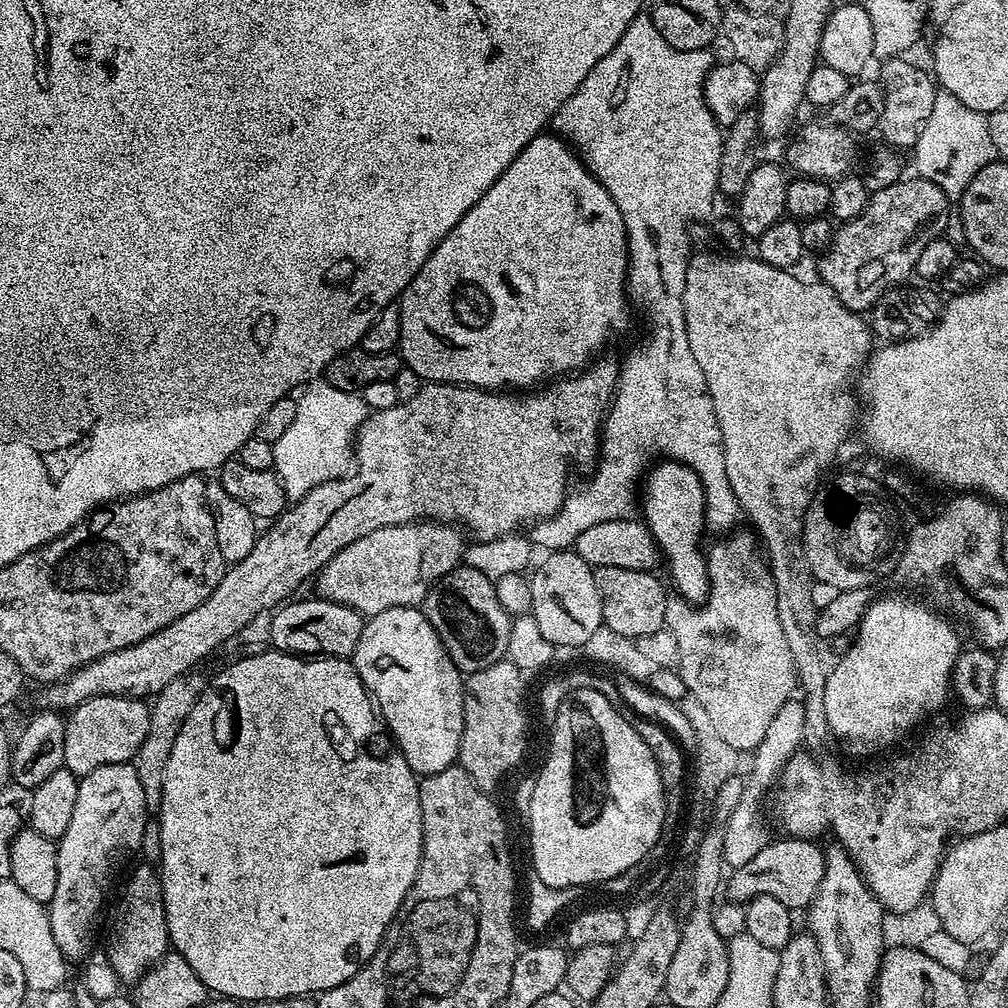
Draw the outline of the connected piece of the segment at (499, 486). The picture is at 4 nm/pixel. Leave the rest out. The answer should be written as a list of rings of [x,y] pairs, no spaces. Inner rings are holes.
[[[604,358],[593,359],[587,365],[586,370],[569,374],[563,378],[553,379],[551,382],[545,383],[539,390],[528,390],[523,394],[513,394],[508,390],[469,388],[466,384],[433,384],[428,382],[420,387],[418,394],[414,394],[414,398],[402,400],[399,404],[390,406],[390,410],[372,412],[364,419],[362,426],[356,430],[356,439],[354,441],[354,470],[349,471],[348,475],[340,477],[339,480],[322,482],[322,486],[314,486],[310,490],[310,494],[306,494],[301,500],[295,501],[291,506],[285,507],[284,512],[265,527],[268,529],[265,532],[263,529],[257,535],[256,541],[254,542],[254,550],[250,550],[250,554],[246,554],[246,558],[242,558],[242,562],[231,565],[225,571],[222,582],[218,582],[218,586],[214,586],[214,590],[210,594],[210,598],[206,598],[206,602],[194,606],[194,610],[190,610],[190,614],[182,614],[182,618],[174,618],[174,622],[170,622],[170,626],[162,626],[162,630],[158,630],[158,634],[150,634],[150,638],[142,638],[142,642],[138,642],[134,646],[126,646],[122,650],[114,650],[110,654],[106,654],[102,658],[98,658],[94,662],[82,666],[76,672],[72,672],[69,676],[64,677],[63,680],[58,680],[55,684],[47,685],[43,689],[43,707],[48,710],[71,710],[77,708],[82,702],[86,702],[90,698],[98,698],[99,696],[135,696],[137,698],[157,696],[165,686],[170,682],[174,682],[174,678],[193,671],[197,667],[196,663],[203,656],[210,655],[215,648],[222,647],[231,636],[238,635],[255,616],[260,616],[263,612],[265,614],[271,613],[289,598],[295,597],[299,593],[296,591],[299,590],[300,583],[307,576],[309,578],[315,577],[320,569],[324,567],[324,564],[330,562],[330,558],[334,558],[334,554],[338,554],[338,550],[350,546],[350,542],[362,538],[362,534],[370,534],[370,530],[378,530],[382,526],[410,524],[413,520],[427,518],[429,520],[438,520],[457,525],[469,533],[472,531],[474,534],[473,537],[476,540],[492,540],[496,536],[507,536],[515,533],[519,529],[516,528],[519,524],[526,523],[525,525],[527,525],[529,522],[535,522],[541,518],[552,516],[563,506],[565,495],[569,491],[568,471],[575,464],[590,463],[589,465],[591,465],[597,459],[600,450],[600,438],[604,417],[612,403],[612,397],[616,394],[616,384],[620,381],[620,364],[617,361],[600,359]]]

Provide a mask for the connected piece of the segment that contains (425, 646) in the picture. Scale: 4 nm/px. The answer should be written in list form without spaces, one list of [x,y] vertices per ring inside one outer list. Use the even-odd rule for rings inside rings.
[[[419,607],[391,608],[382,610],[382,614],[377,616],[367,617],[362,638],[358,638],[358,646],[350,659],[378,709],[384,727],[417,777],[438,774],[438,770],[446,770],[457,763],[464,729],[464,680],[446,646],[442,646],[434,626],[430,626]]]

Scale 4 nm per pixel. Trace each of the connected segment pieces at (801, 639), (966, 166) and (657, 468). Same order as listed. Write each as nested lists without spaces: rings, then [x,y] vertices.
[[[697,251],[688,260],[688,269],[686,270],[686,294],[684,295],[684,313],[686,314],[686,338],[690,338],[690,351],[694,354],[694,359],[698,361],[698,366],[702,366],[702,374],[706,374],[706,386],[710,398],[714,402],[714,414],[718,418],[718,426],[722,430],[722,446],[726,454],[726,478],[730,478],[730,490],[734,490],[734,496],[740,503],[740,511],[749,520],[756,529],[755,535],[759,537],[768,547],[768,556],[766,563],[772,574],[772,581],[776,587],[776,605],[778,606],[778,623],[782,625],[782,631],[786,637],[786,643],[790,645],[790,658],[794,658],[796,667],[796,679],[799,687],[804,688],[802,699],[804,702],[804,713],[806,714],[806,726],[804,727],[803,747],[809,753],[819,753],[819,748],[827,740],[830,740],[826,714],[824,713],[824,695],[826,694],[826,664],[824,668],[824,656],[820,653],[820,644],[822,638],[816,632],[816,614],[818,603],[812,597],[812,571],[806,562],[804,553],[804,519],[808,513],[808,507],[813,496],[816,495],[816,489],[821,487],[822,479],[820,475],[832,464],[832,459],[840,452],[840,447],[844,444],[844,439],[852,432],[852,423],[858,420],[858,400],[855,395],[847,396],[844,391],[848,388],[848,383],[857,379],[858,373],[867,364],[869,356],[874,351],[874,337],[869,321],[859,312],[852,312],[845,304],[840,301],[838,294],[830,290],[822,282],[811,284],[808,280],[799,280],[792,276],[791,271],[775,268],[759,258],[748,256],[719,256],[716,252]]]
[[[940,90],[934,98],[934,110],[920,127],[920,137],[914,149],[919,179],[934,182],[950,202],[959,201],[960,195],[970,186],[970,178],[982,170],[982,166],[997,159],[994,138],[990,138],[988,117],[983,112],[962,106],[954,94]]]
[[[667,458],[661,459],[656,463],[653,463],[647,469],[646,483],[642,488],[643,523],[647,524],[648,529],[652,531],[652,537],[656,539],[656,547],[660,549],[666,564],[668,560],[668,568],[672,571],[672,580],[676,583],[675,591],[689,602],[703,602],[708,597],[708,562],[705,549],[703,547],[700,549],[700,535],[706,532],[704,487],[698,478],[698,474],[694,474],[694,470],[690,470],[690,466]]]

